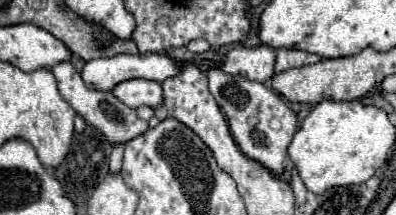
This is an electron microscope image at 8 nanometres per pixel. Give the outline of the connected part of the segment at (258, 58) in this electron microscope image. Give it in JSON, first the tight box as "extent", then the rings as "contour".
{"extent":[223,47,275,83],"contour":[[[235,47],[223,57],[223,71],[265,83],[273,77],[275,51],[271,47]]]}

